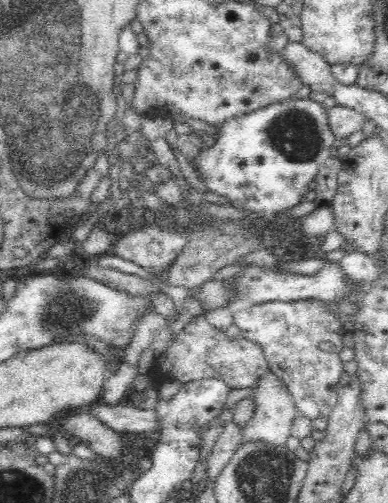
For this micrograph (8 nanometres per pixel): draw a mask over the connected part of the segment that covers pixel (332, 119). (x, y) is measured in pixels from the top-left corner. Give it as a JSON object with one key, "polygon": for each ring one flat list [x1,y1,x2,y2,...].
{"polygon":[[337,105,328,110,328,122,333,135,353,142,360,135,367,118,352,108]]}

